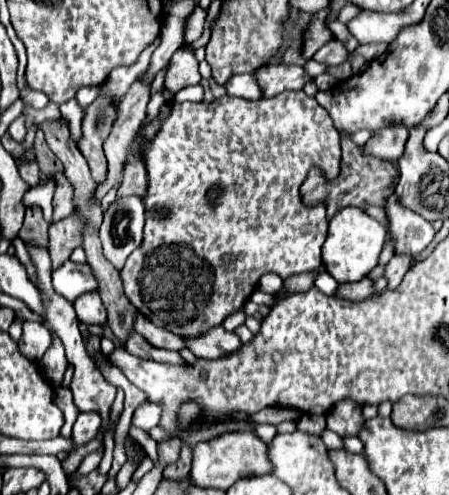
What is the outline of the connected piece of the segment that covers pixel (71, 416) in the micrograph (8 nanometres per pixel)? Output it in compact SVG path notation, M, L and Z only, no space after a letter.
M55 389L54 392L54 403L64 414L64 424L60 428L60 436L62 438L68 438L70 432L72 432L72 422L76 420L76 414L78 414L78 408L74 406L72 393L70 389Z

